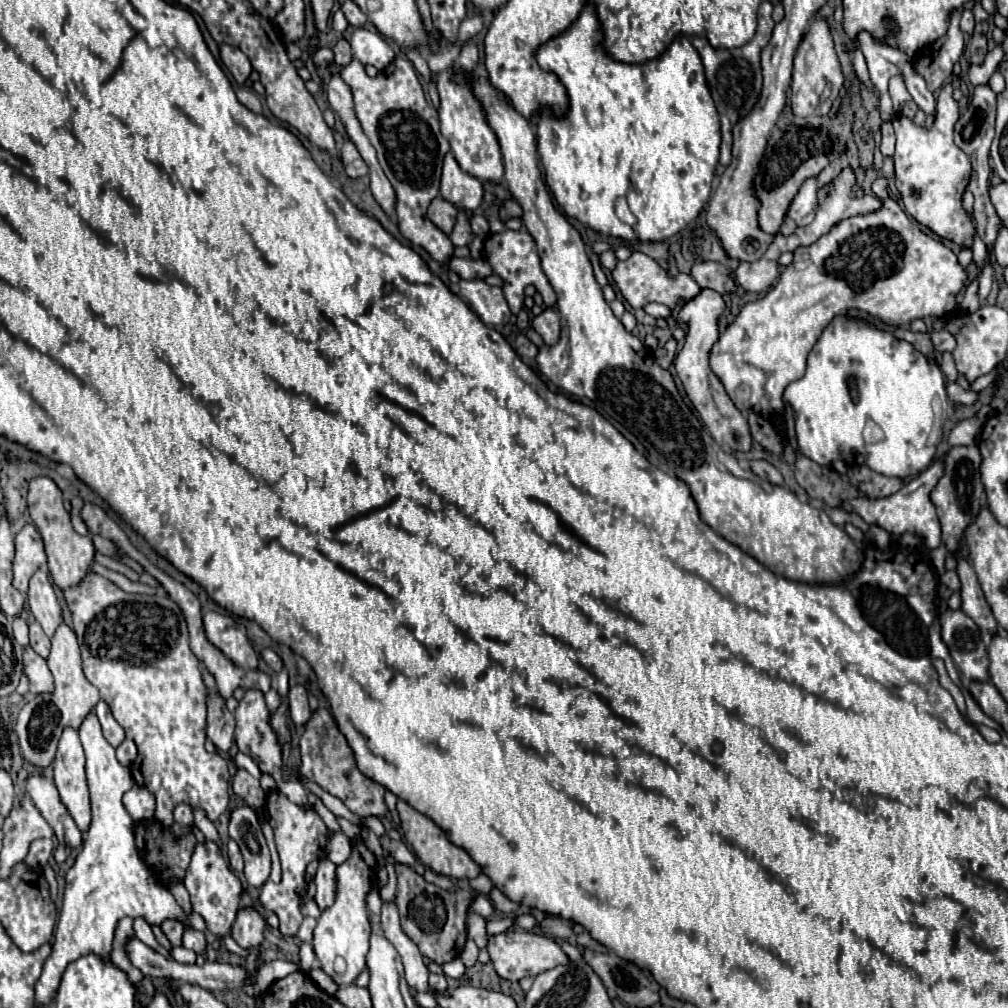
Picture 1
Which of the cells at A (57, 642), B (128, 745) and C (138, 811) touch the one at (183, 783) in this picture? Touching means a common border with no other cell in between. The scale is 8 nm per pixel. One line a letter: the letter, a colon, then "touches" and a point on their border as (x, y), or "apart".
A: touches (82, 666)
B: touches (132, 740)
C: touches (154, 800)

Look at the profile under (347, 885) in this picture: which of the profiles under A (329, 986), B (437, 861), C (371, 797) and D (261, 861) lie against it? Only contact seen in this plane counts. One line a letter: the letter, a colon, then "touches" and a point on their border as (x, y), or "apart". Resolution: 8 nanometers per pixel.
A: touches (328, 974)
B: apart
C: apart
D: apart

